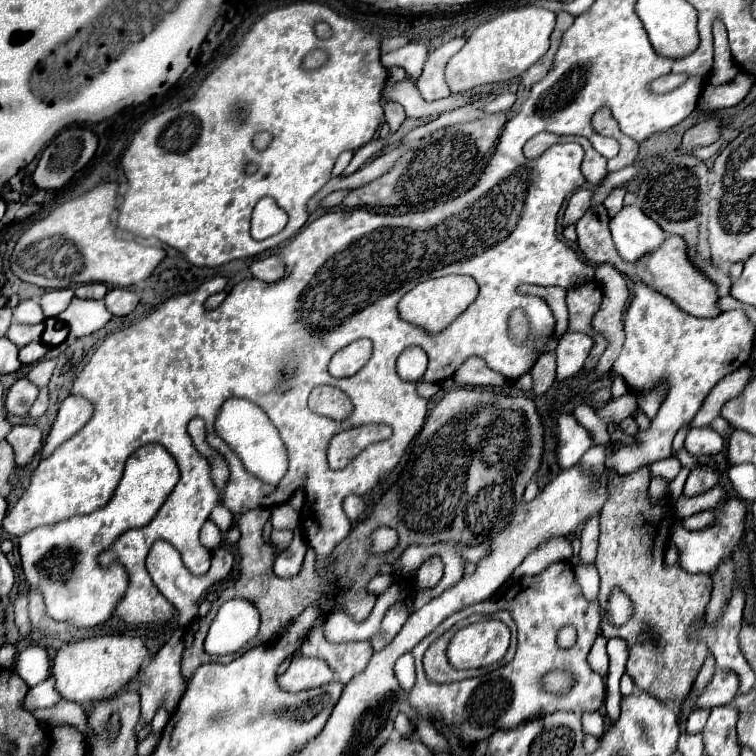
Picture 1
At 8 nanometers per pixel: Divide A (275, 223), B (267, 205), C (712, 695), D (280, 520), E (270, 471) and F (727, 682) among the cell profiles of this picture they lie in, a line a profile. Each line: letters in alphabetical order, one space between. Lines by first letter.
A B
C F
D
E

